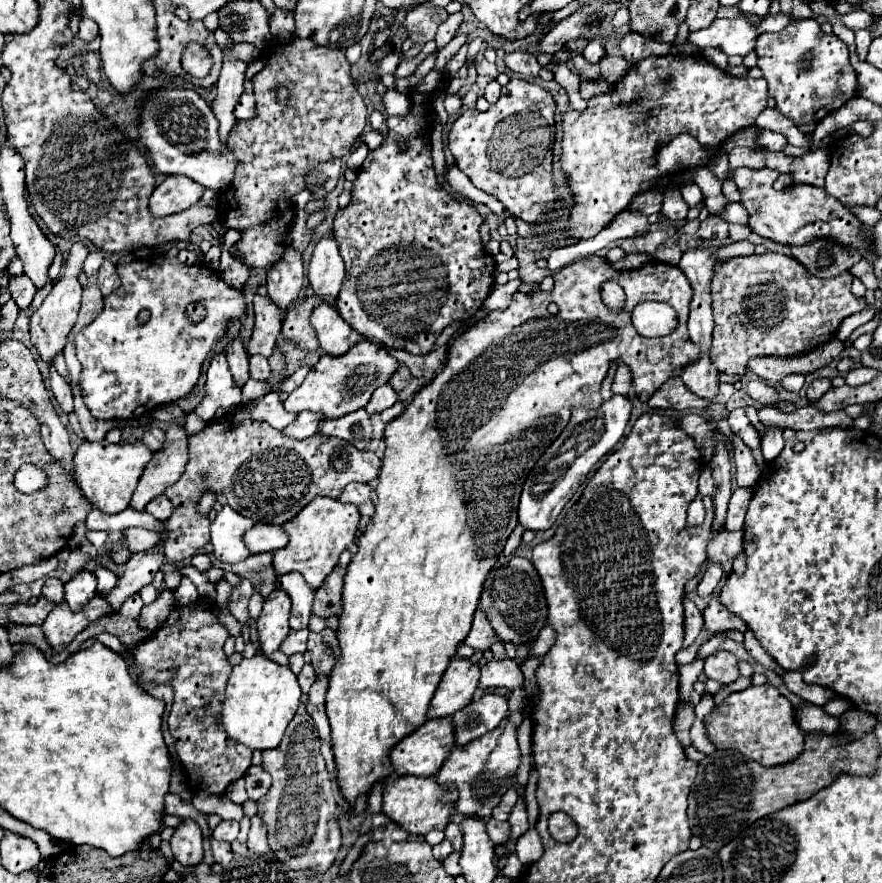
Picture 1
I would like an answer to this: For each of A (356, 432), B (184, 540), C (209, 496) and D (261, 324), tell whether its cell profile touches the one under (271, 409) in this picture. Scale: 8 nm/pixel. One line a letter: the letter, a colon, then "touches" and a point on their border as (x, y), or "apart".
A: apart
B: touches (261, 420)
C: apart
D: apart

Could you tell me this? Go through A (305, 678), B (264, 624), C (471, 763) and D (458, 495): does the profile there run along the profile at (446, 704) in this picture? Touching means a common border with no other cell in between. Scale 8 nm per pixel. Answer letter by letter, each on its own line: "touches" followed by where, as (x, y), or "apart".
A: apart
B: apart
C: apart
D: touches (436, 687)

